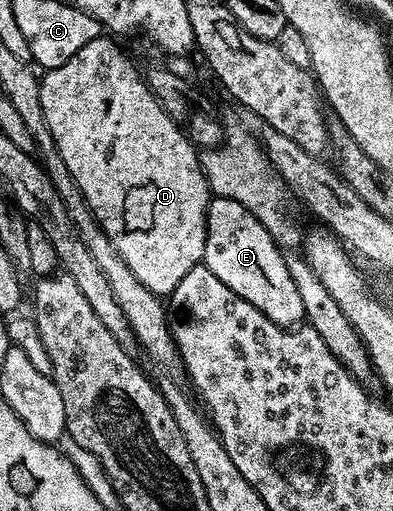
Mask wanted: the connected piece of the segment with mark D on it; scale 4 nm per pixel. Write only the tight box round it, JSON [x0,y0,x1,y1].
[39,36,213,296]

